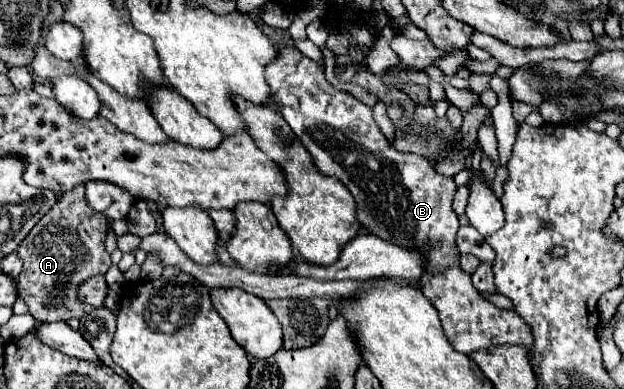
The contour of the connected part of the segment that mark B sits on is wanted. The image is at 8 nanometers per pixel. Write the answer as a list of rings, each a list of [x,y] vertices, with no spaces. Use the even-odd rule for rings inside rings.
[[[278,45],[276,59],[266,65],[266,83],[272,91],[272,101],[308,149],[314,167],[322,171],[322,175],[340,179],[352,193],[360,227],[398,247],[424,253],[426,261],[418,287],[436,307],[450,345],[464,355],[496,345],[524,345],[530,351],[530,327],[516,313],[498,309],[482,299],[470,275],[462,273],[458,265],[456,231],[460,223],[452,211],[452,197],[456,193],[454,179],[440,175],[434,165],[420,155],[392,149],[372,119],[372,107],[346,91],[338,91],[326,79],[322,67],[298,49]]]

